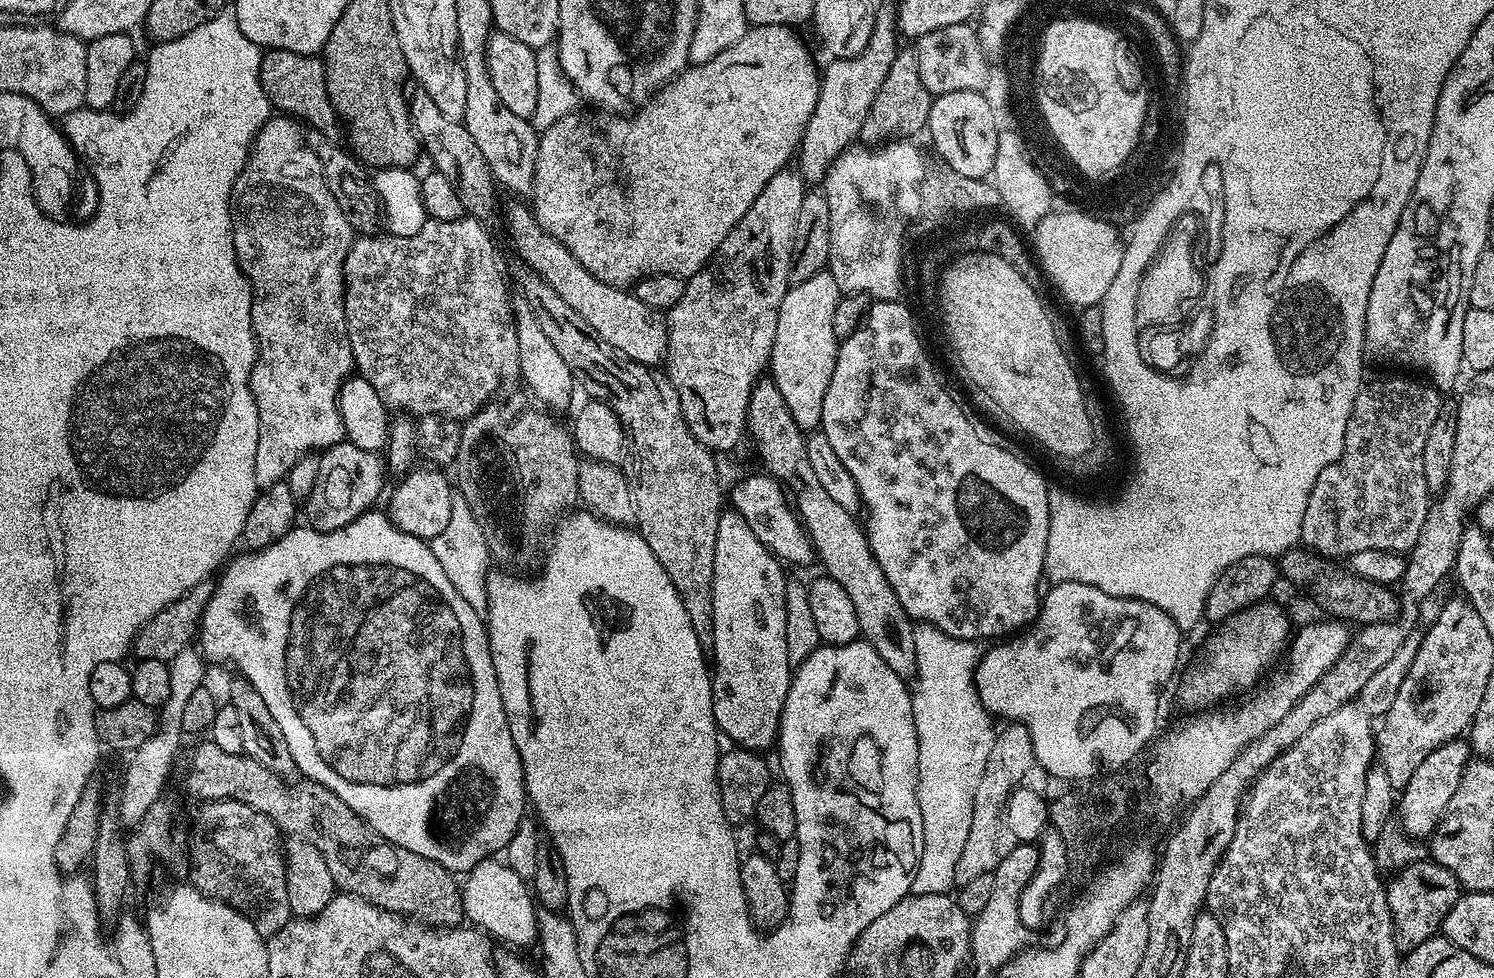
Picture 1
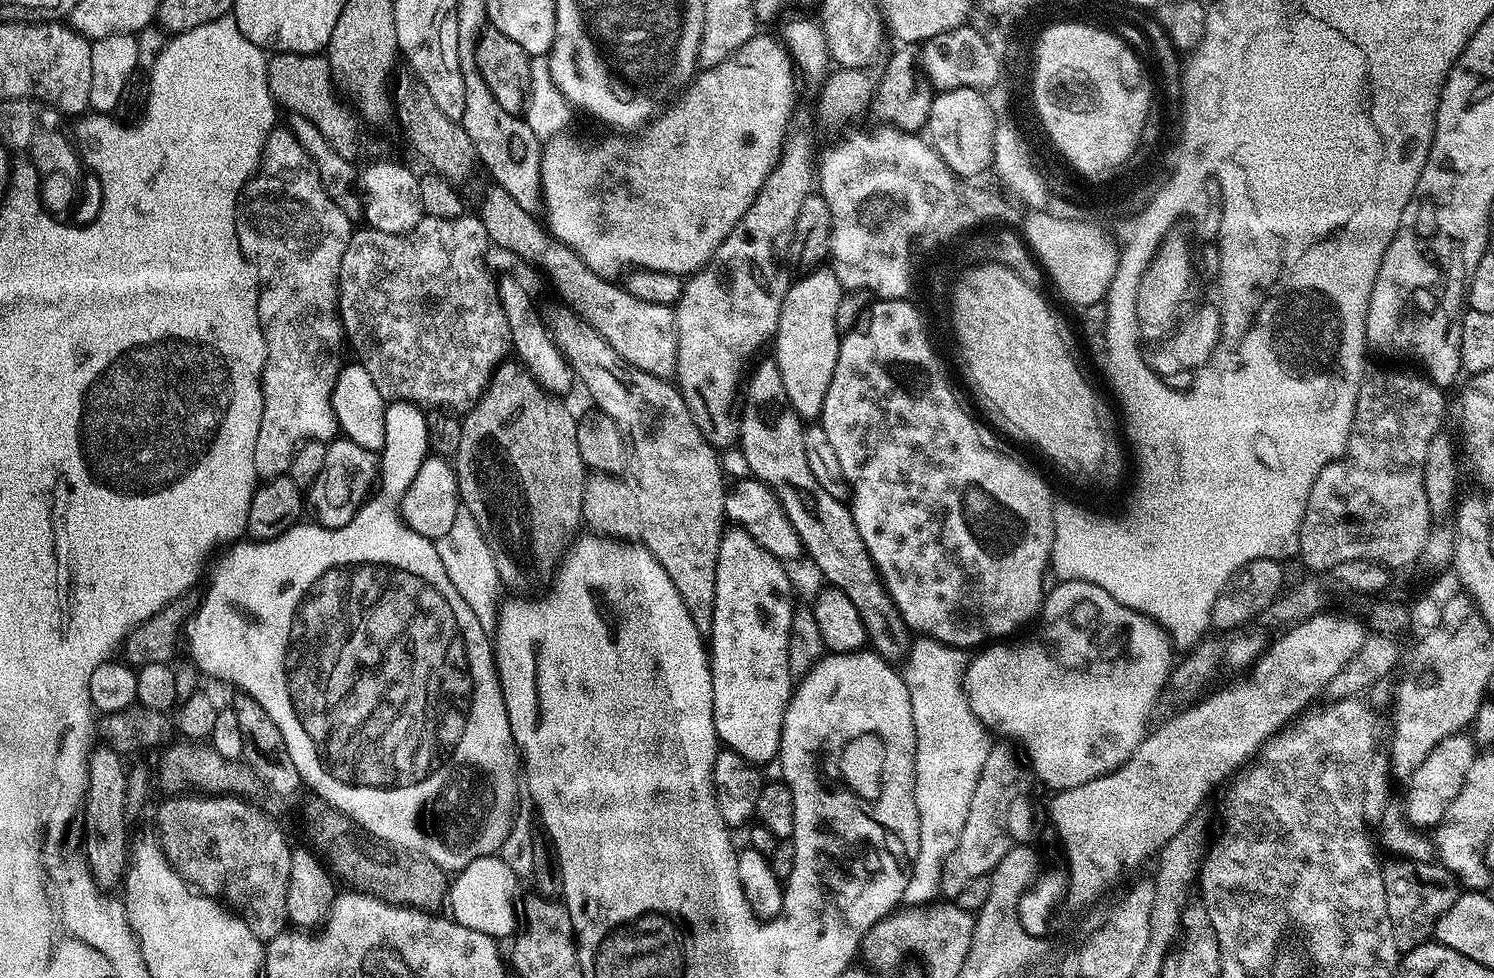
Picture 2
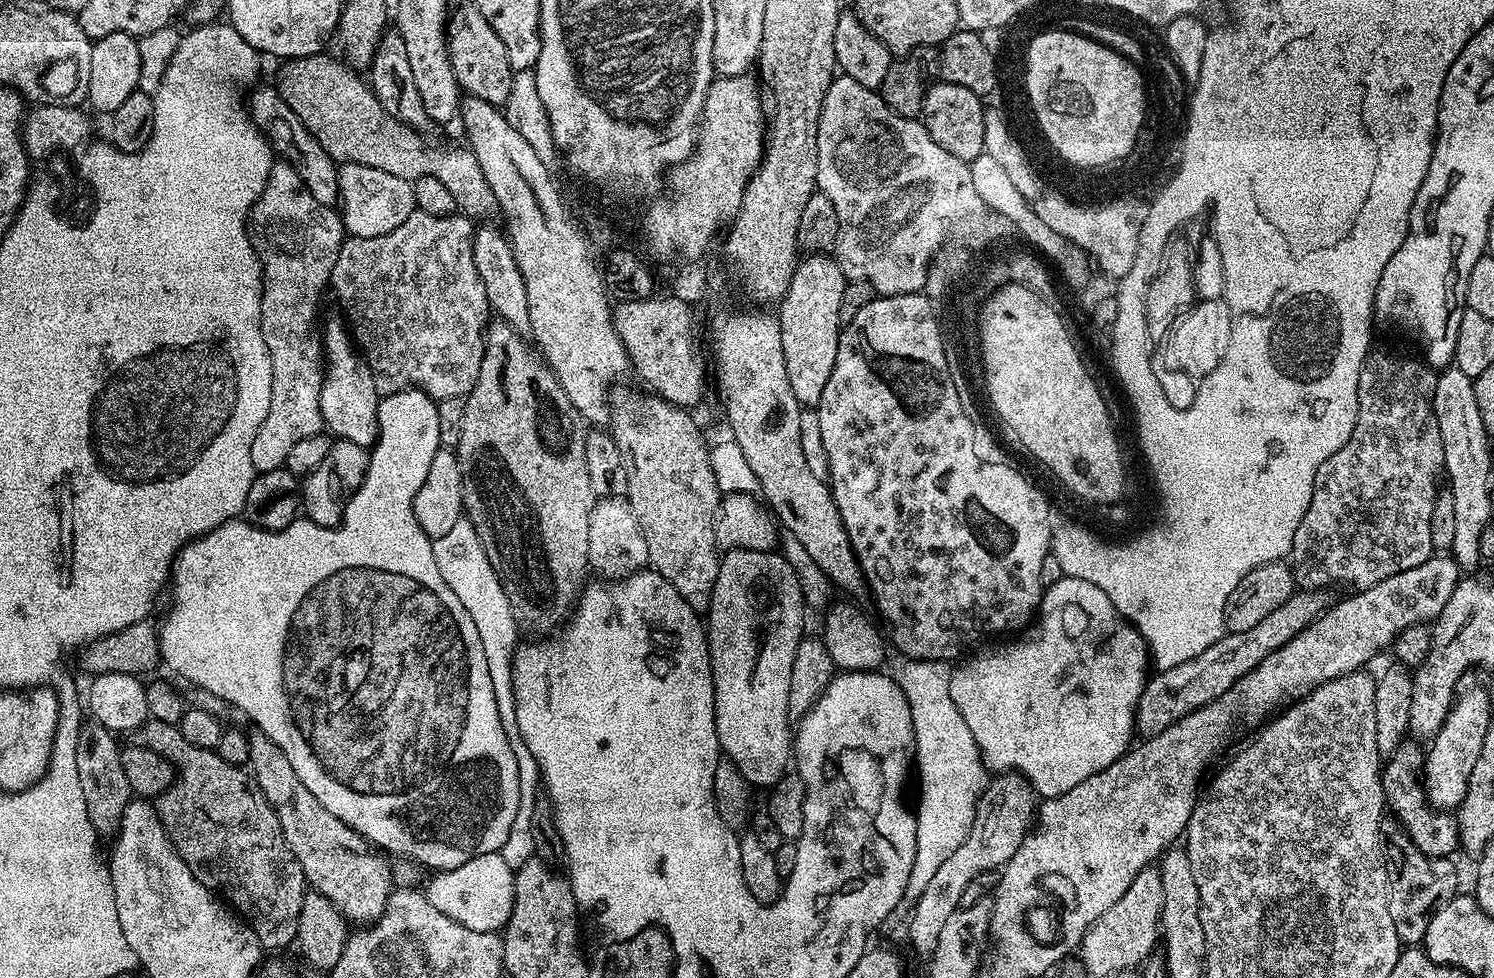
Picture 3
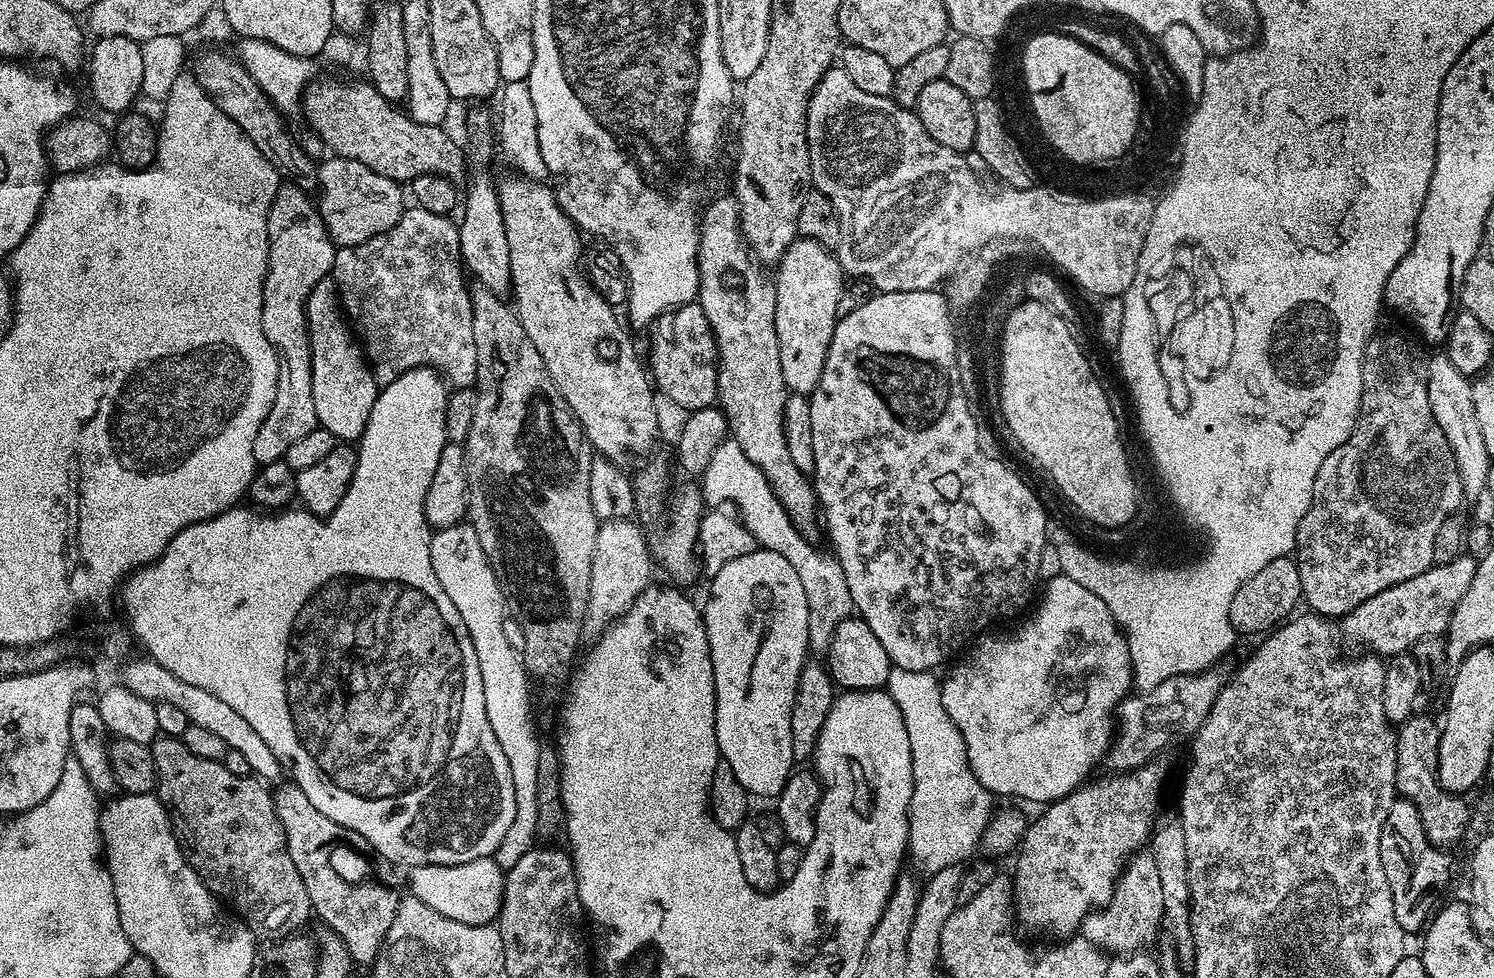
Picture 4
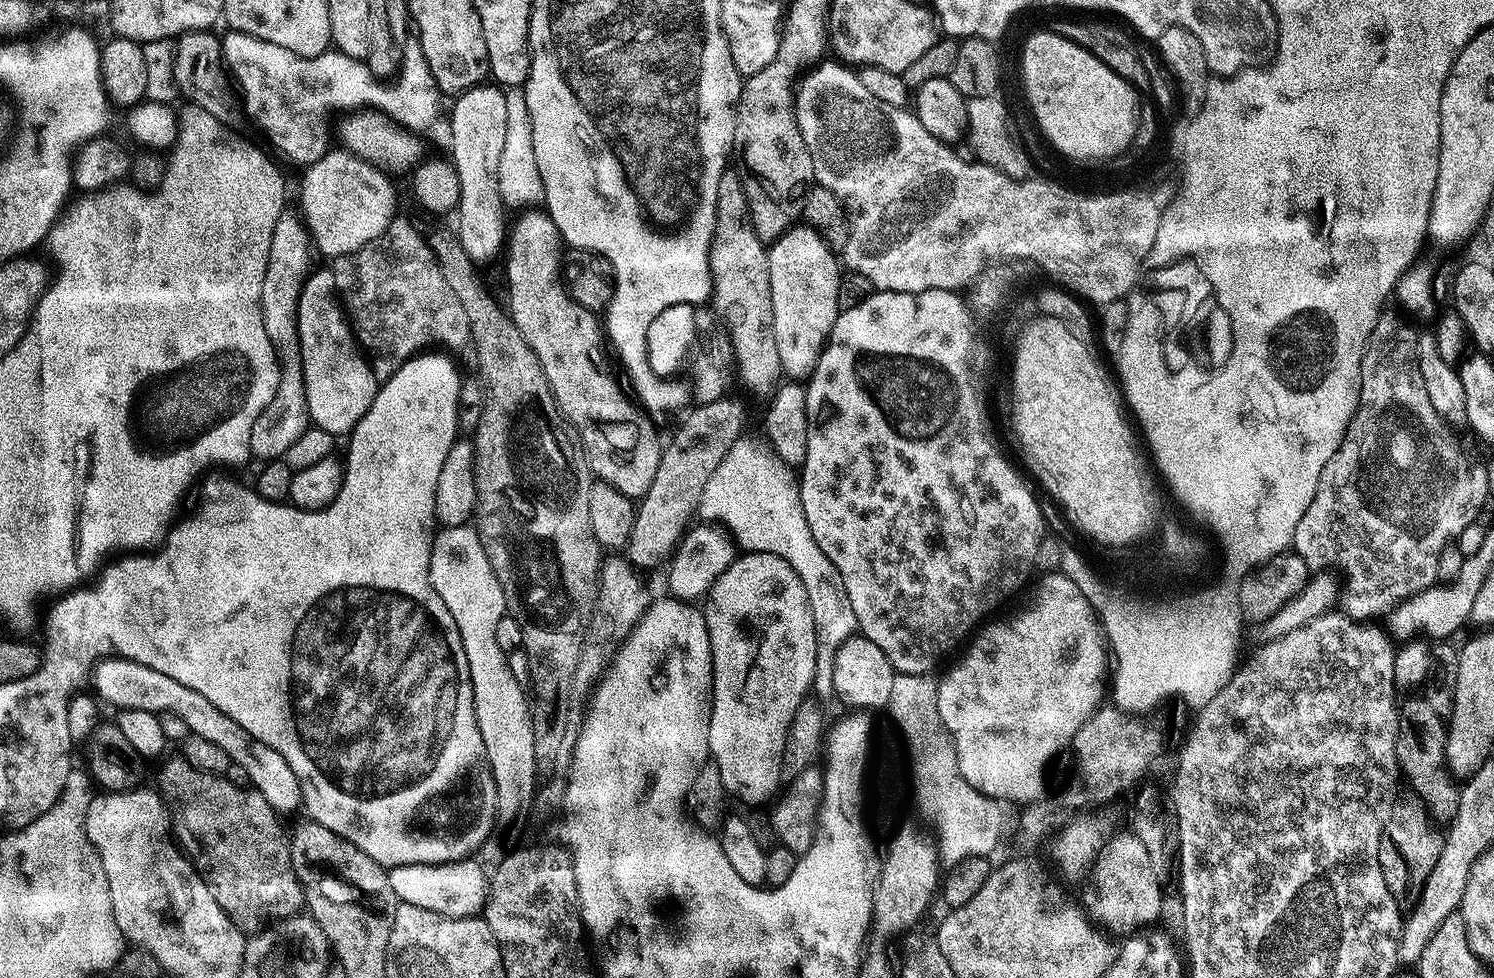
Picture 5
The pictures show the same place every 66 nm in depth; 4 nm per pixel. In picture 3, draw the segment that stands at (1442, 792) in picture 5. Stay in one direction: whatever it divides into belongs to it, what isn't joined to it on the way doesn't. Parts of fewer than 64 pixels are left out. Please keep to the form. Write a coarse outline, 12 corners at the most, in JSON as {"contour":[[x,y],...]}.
{"contour":[[1401,740],[1382,768],[1387,811],[1420,852],[1448,858],[1460,843],[1451,811],[1430,807],[1425,749]]}

